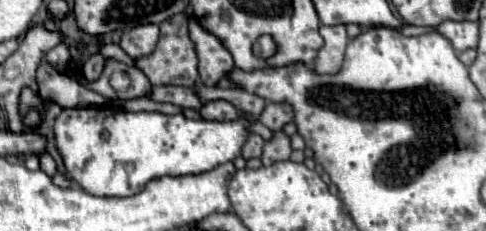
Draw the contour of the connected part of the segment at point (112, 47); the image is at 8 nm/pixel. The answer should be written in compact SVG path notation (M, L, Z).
M106 43L106 45L102 45L102 47L100 47L100 53L102 53L104 57L114 57L114 59L126 63L126 65L134 65L134 61L132 61L132 59L122 51L122 47L116 45L116 43Z

